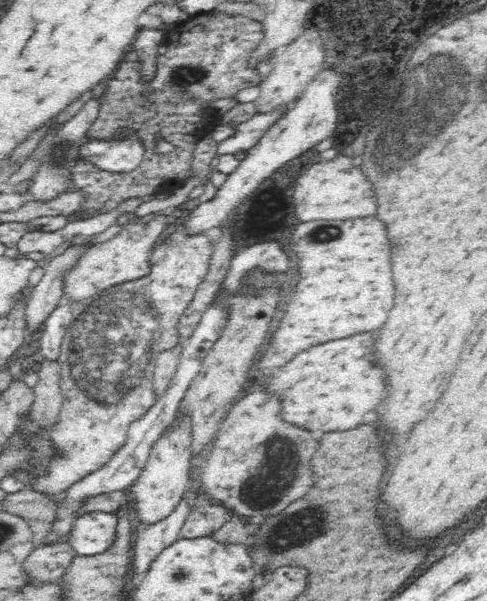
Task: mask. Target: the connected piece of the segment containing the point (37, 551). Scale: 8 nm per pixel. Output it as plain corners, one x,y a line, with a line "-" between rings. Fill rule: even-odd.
67,538
61,542
38,543
23,562
23,570
31,585
55,582
65,574
69,563
76,556
75,549
67,543

